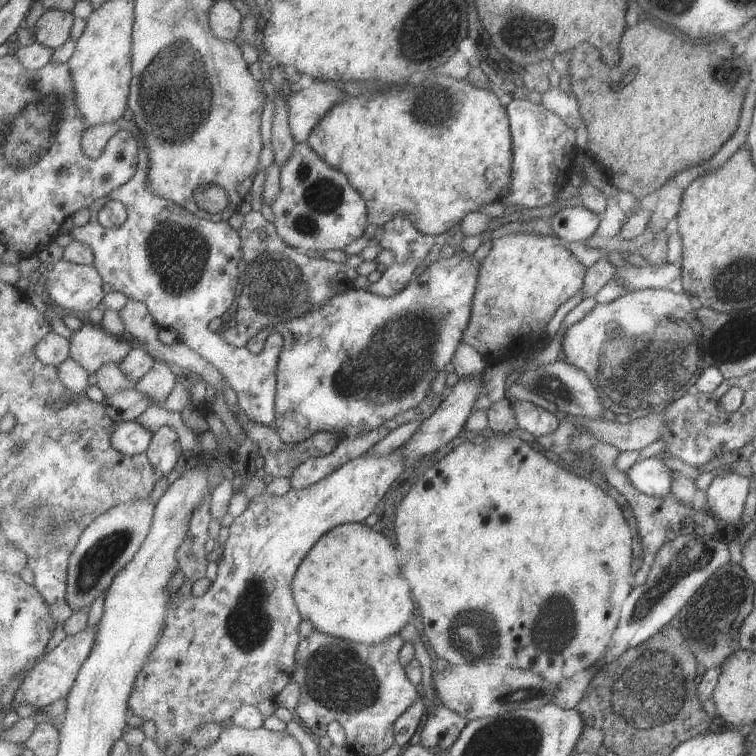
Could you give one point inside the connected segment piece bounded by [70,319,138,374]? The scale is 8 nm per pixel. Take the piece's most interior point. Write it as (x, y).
(93, 346)

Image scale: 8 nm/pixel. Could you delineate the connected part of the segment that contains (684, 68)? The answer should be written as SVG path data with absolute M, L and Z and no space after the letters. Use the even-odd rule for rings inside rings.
M639 20L639 24L629 27L628 30L629 32L625 31L621 39L620 48L621 52L625 54L625 64L633 64L633 68L637 68L637 74L633 76L633 80L631 80L627 86L615 88L615 86L617 86L617 83L615 83L615 78L617 78L616 70L611 69L608 64L605 64L604 56L601 56L601 52L595 50L592 44L584 43L573 49L575 56L571 59L570 76L573 78L571 92L577 101L580 117L587 131L586 151L604 165L605 171L611 179L611 184L613 184L617 190L628 192L632 196L635 196L635 198L641 199L647 196L647 194L655 192L655 190L663 186L669 178L673 178L673 176L681 172L681 170L685 170L685 168L689 168L689 166L695 166L695 164L699 164L699 162L703 162L703 160L709 160L709 158L723 146L723 142L725 142L737 128L743 98L745 98L745 88L747 88L747 84L749 84L751 78L749 76L748 64L740 56L739 50L735 50L723 37L711 38L711 42L693 44L693 42L689 42L689 40L683 40L683 34L667 32L667 28L661 28L661 26L653 24L651 20ZM651 38L657 38L657 44L649 44Z

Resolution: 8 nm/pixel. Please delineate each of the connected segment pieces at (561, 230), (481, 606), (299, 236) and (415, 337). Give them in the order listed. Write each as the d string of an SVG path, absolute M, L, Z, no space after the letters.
M583 206L567 207L557 211L548 222L550 232L564 240L566 244L583 243L584 240L596 234L600 224L600 215L589 212L589 209Z
M491 433L487 440L483 443L473 444L471 440L468 440L458 447L455 447L448 455L444 456L440 461L435 463L432 467L429 467L419 482L411 488L411 492L407 493L407 496L401 501L401 506L397 510L397 556L401 556L401 568L405 572L405 576L409 576L409 582L413 584L413 596L417 600L417 604L421 606L419 608L417 622L419 628L424 631L424 635L428 638L431 648L433 648L437 657L444 658L451 665L476 665L485 662L494 661L501 663L511 668L519 668L519 670L528 670L529 672L535 672L539 676L543 676L545 680L552 682L553 684L559 684L566 678L571 678L576 672L584 671L586 668L592 666L595 660L600 659L607 650L608 644L612 640L613 630L616 630L617 623L620 620L620 611L623 609L624 600L627 599L627 594L632 592L631 582L633 582L633 576L631 576L631 532L623 520L623 514L619 510L619 506L599 488L595 486L590 480L585 480L585 477L577 476L573 472L566 470L564 466L559 466L559 463L554 461L554 458L547 458L548 452L538 449L535 450L529 442L525 442L525 439L517 437L516 434Z
M297 143L297 148L293 152L293 158L289 160L287 166L283 166L281 182L283 190L281 196L273 206L270 206L274 214L274 222L281 238L289 244L289 246L307 250L307 252L327 252L327 250L343 250L345 246L353 244L355 240L359 240L367 226L369 226L369 209L367 201L361 193L353 188L349 177L345 176L344 172L329 166L311 146L309 143Z
M465 252L457 253L448 258L439 258L434 263L425 265L425 269L419 275L413 276L409 286L402 290L397 296L382 297L372 292L367 292L365 289L352 287L347 292L335 296L329 300L327 304L323 304L321 308L305 314L293 320L287 320L285 324L277 326L268 326L263 328L258 335L249 340L247 349L256 354L263 352L268 342L268 337L279 333L284 336L283 350L278 358L278 390L276 394L276 431L280 433L280 437L287 444L299 444L300 442L309 440L311 437L320 432L331 432L337 434L340 440L345 436L359 436L363 432L371 432L379 428L382 424L397 418L403 412L407 412L412 408L417 408L419 404L423 404L425 400L432 394L433 382L437 380L437 376L443 372L447 364L453 362L457 346L464 342L465 331L469 328L471 315L473 312L473 298L477 294L477 289L480 287L481 262L473 260L473 254L465 254Z

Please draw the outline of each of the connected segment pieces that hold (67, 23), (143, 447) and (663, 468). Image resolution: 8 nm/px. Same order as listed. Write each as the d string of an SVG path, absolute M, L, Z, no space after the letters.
M56 8L47 9L35 24L36 42L59 48L71 38L75 16L72 11L65 11Z
M137 421L116 423L112 433L113 448L127 456L148 452L154 434Z
M658 456L637 459L624 473L647 496L665 498L670 492L673 471Z

